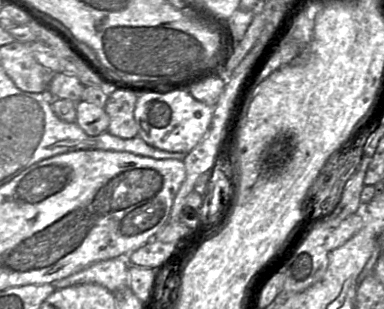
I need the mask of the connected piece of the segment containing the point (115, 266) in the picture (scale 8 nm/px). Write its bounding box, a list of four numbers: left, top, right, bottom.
[52,257,129,293]

